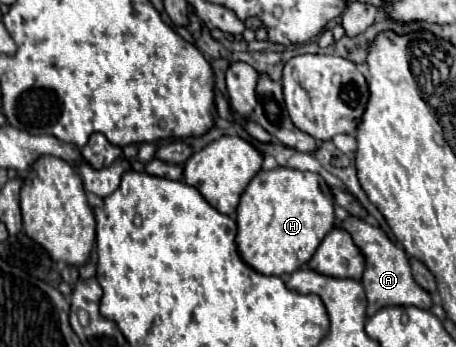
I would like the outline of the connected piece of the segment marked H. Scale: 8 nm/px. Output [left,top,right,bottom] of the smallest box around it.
[236,167,334,275]

